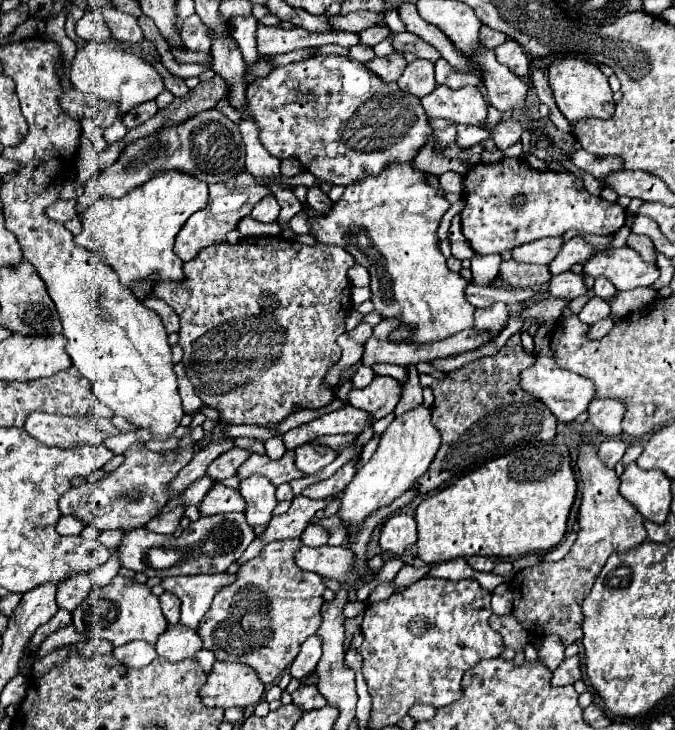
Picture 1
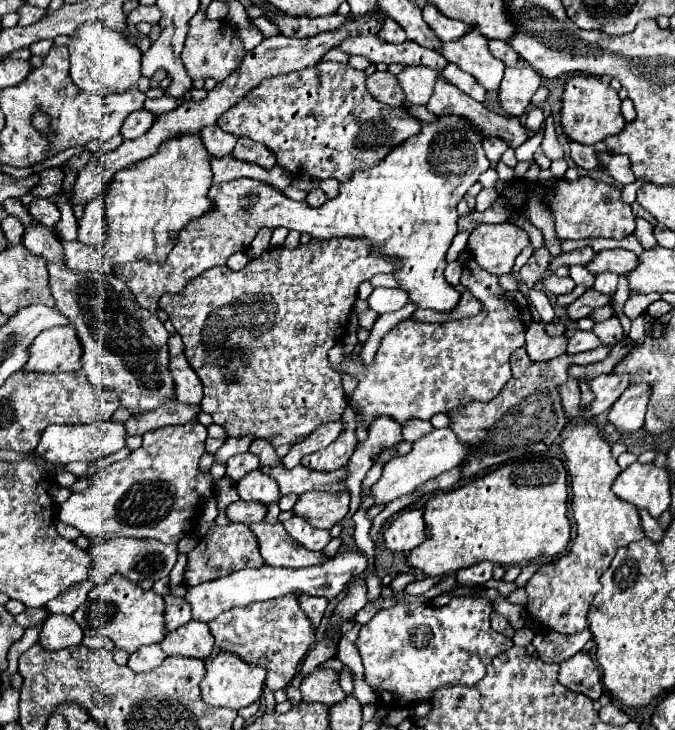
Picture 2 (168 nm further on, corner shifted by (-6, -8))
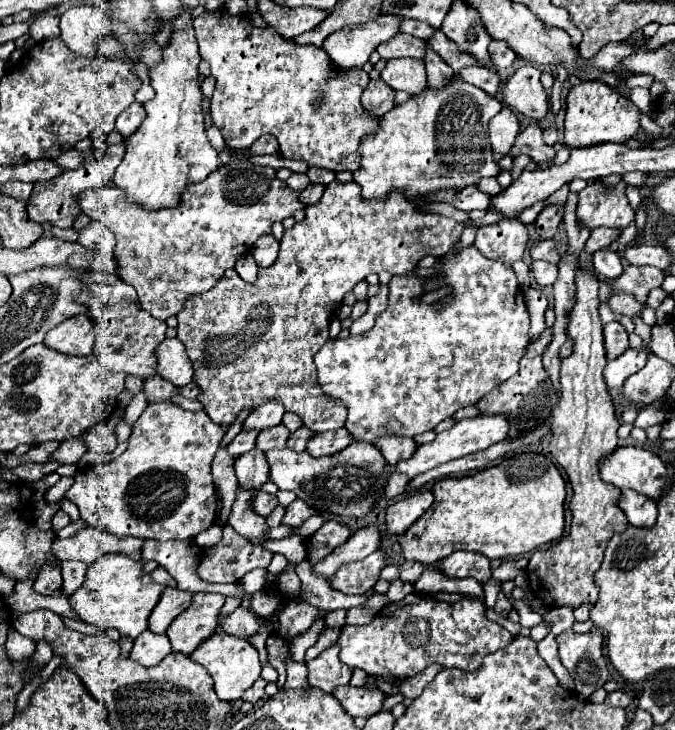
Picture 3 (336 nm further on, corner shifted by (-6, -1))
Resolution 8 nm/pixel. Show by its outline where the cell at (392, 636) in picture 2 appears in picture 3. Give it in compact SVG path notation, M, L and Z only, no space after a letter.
M411 593L401 601L389 603L367 625L345 625L337 639L339 659L351 669L363 669L375 677L409 679L425 667L439 663L441 667L457 667L461 671L477 671L483 657L511 643L513 635L485 617L485 605L473 599L457 603L437 601L425 593Z

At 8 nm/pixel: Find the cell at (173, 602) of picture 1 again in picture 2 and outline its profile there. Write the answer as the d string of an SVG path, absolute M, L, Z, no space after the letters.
M167 594L165 596L165 628L167 628L167 632L177 630L179 626L187 624L189 620L191 620L191 606L185 602L185 598Z

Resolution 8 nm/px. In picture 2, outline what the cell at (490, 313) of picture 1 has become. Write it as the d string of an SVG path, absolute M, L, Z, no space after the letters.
M469 260L463 266L461 284L467 286L467 290L481 302L483 308L477 316L463 320L449 320L443 324L423 324L417 322L415 318L401 320L381 338L379 350L371 364L363 364L363 360L357 358L359 354L351 352L343 356L341 364L331 366L341 374L347 372L353 378L357 378L357 386L349 396L349 404L353 406L355 414L361 416L365 428L369 428L377 416L389 416L399 424L405 424L413 418L431 420L439 412L451 412L475 400L489 402L507 384L507 380L511 378L509 358L517 348L525 346L525 324L521 320L521 308L511 300L503 298L503 288L499 286L499 278L479 268L475 260Z

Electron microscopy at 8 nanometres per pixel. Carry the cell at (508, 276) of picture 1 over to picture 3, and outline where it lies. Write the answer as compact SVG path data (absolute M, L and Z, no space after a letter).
M547 207L541 211L541 215L535 221L537 233L541 239L551 239L555 235L555 231L561 225L561 217L563 217L563 207Z

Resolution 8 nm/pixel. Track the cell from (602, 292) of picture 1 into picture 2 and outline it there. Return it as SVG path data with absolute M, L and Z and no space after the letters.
M603 272L603 274L597 274L595 276L595 284L593 288L599 290L599 292L605 292L605 294L611 294L617 290L617 280L619 280L619 274L611 274L611 272Z

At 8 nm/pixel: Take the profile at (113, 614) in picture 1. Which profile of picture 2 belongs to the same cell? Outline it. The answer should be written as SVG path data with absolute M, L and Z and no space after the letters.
M111 576L111 580L97 584L89 592L85 604L73 612L73 618L79 622L85 636L105 634L115 642L117 648L123 648L129 654L133 654L141 646L159 644L165 638L167 630L163 614L165 614L163 596L155 594L153 590L143 590L125 576Z

